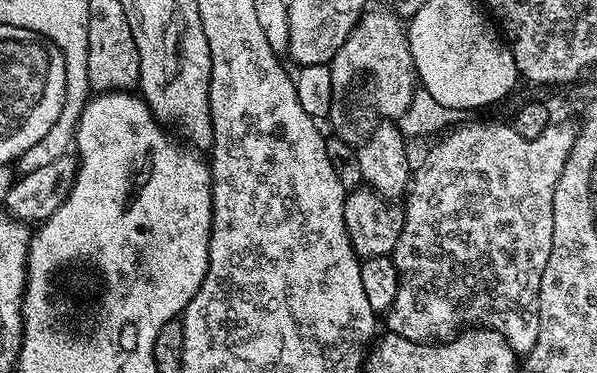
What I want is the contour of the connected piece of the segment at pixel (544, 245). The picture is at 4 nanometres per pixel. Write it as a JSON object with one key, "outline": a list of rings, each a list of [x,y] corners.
{"outline":[[[507,122],[492,123],[487,127],[484,123],[468,123],[456,131],[456,163],[452,159],[444,159],[440,151],[428,155],[420,168],[415,168],[410,179],[410,190],[407,192],[408,208],[403,208],[404,224],[398,237],[396,250],[390,258],[396,262],[400,270],[400,288],[392,310],[387,312],[387,330],[393,335],[401,335],[407,339],[427,337],[432,341],[447,341],[465,329],[483,329],[497,331],[504,338],[517,356],[527,357],[538,341],[540,328],[540,286],[542,273],[546,269],[546,261],[550,261],[550,245],[554,241],[554,189],[558,185],[558,177],[562,177],[562,169],[566,165],[568,150],[572,148],[572,139],[556,125],[549,125],[534,140],[520,137],[512,125]]]}

